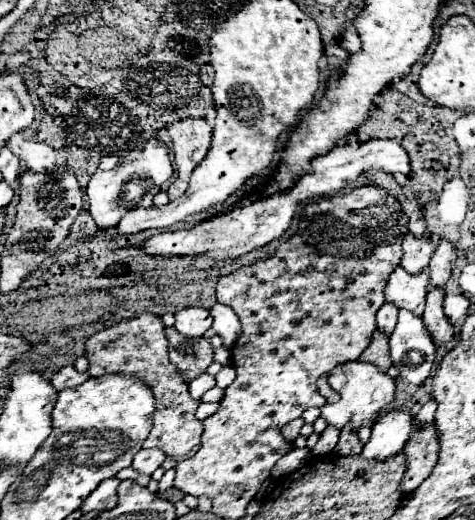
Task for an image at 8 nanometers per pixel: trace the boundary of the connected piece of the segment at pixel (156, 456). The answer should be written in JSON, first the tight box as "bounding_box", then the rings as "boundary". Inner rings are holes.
{"bounding_box":[133,448,165,474],"boundary":[[[149,448],[149,450],[141,450],[135,454],[133,458],[133,468],[137,472],[143,472],[143,474],[153,474],[161,462],[165,460],[165,454],[159,450],[159,448]]]}

